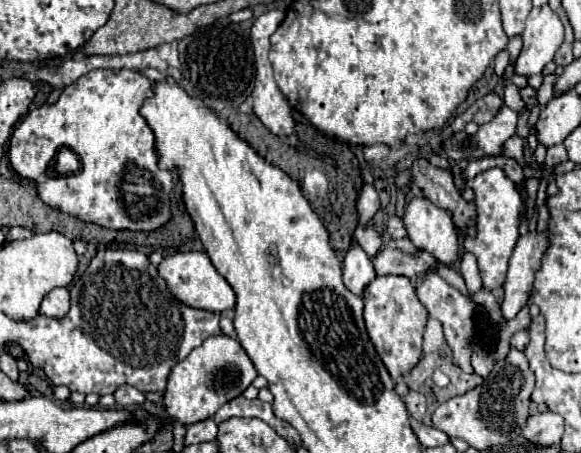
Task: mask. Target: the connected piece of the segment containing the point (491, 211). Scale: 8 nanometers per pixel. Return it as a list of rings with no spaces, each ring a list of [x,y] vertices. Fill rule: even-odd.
[[[489,168],[481,174],[477,174],[473,180],[467,180],[467,188],[475,192],[475,236],[463,236],[463,248],[471,254],[475,254],[479,262],[479,272],[483,278],[485,290],[497,290],[503,286],[505,274],[507,274],[507,262],[513,252],[513,246],[519,238],[519,216],[521,216],[521,196],[517,186],[507,178],[507,174],[501,168]]]

